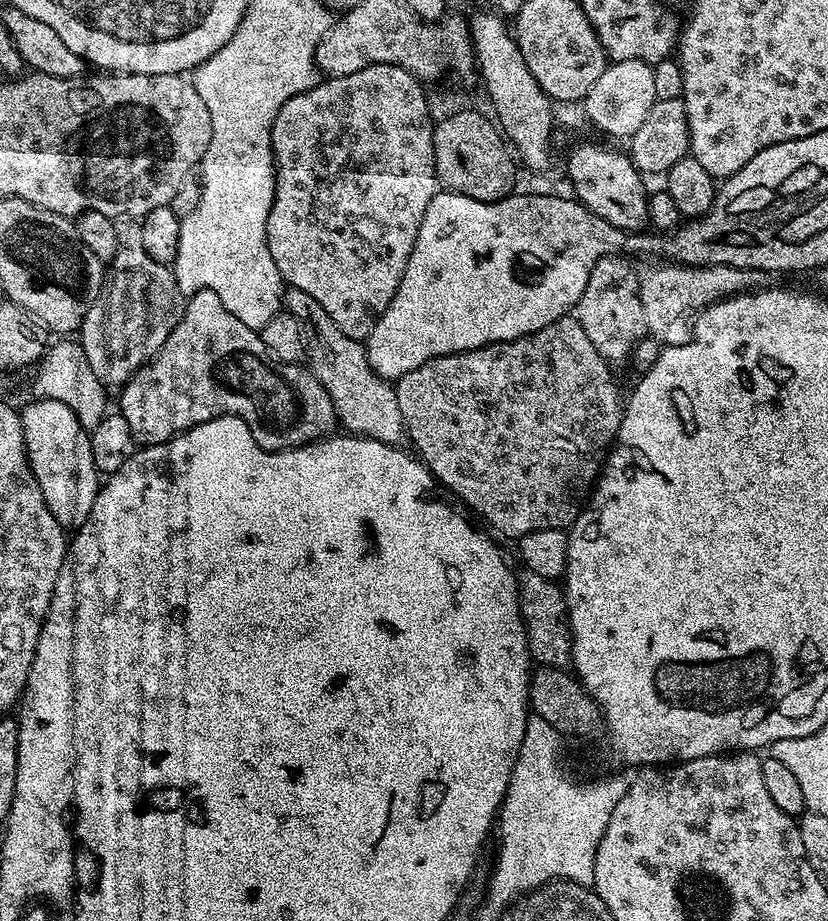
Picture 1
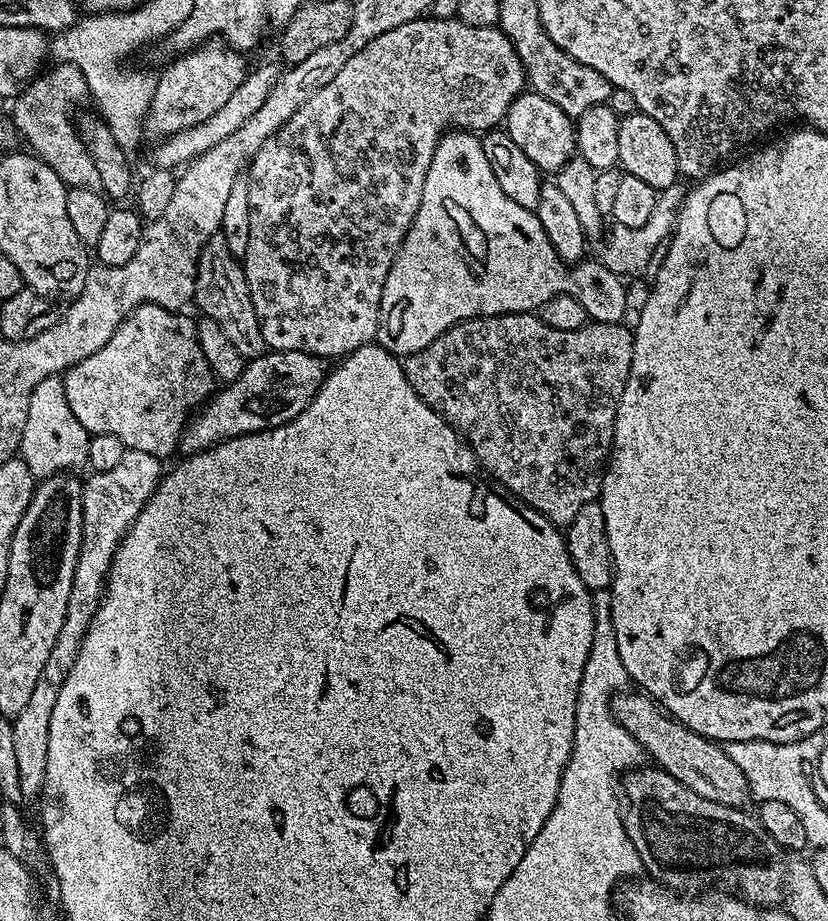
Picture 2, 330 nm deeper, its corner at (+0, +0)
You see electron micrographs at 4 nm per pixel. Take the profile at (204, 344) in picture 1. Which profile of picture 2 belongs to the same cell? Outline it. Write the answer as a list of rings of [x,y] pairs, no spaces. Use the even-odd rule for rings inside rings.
[[[157,304],[138,306],[132,309],[118,330],[114,330],[114,338],[110,338],[98,354],[82,358],[82,362],[63,373],[66,402],[70,402],[74,418],[86,426],[89,434],[114,434],[114,438],[122,438],[125,449],[142,450],[142,454],[154,454],[161,458],[177,451],[194,410],[199,409],[214,392],[212,371],[202,354],[202,346],[198,346],[196,341],[196,320],[184,314],[183,311]]]

